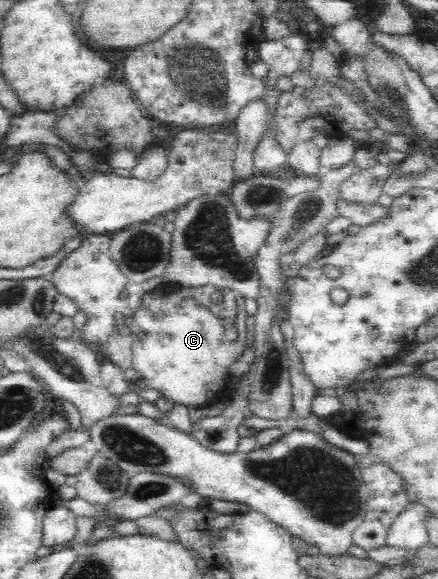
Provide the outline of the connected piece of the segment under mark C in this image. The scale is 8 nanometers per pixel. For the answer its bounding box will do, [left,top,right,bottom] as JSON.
[131,295,247,406]

